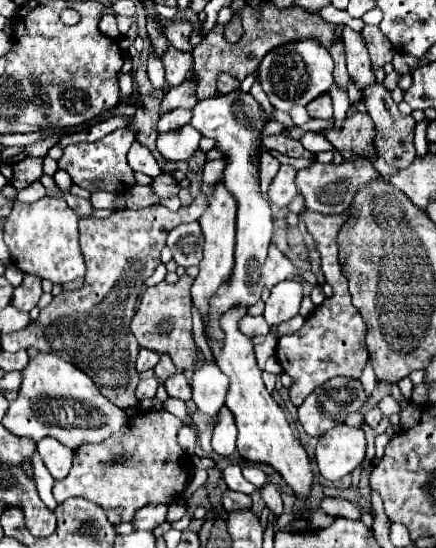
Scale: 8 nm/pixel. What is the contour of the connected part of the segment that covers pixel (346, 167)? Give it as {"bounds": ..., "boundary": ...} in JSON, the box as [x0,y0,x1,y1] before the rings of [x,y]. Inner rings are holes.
{"bounds":[296,157,380,215],"boundary":[[[356,157],[354,161],[344,161],[340,165],[332,165],[332,163],[324,165],[324,163],[316,161],[310,167],[298,171],[296,185],[298,185],[298,191],[306,197],[306,209],[326,213],[326,215],[334,215],[334,213],[342,213],[344,209],[348,209],[356,191],[364,183],[370,183],[378,177],[380,177],[380,173],[372,167],[372,163],[368,159]]]}

